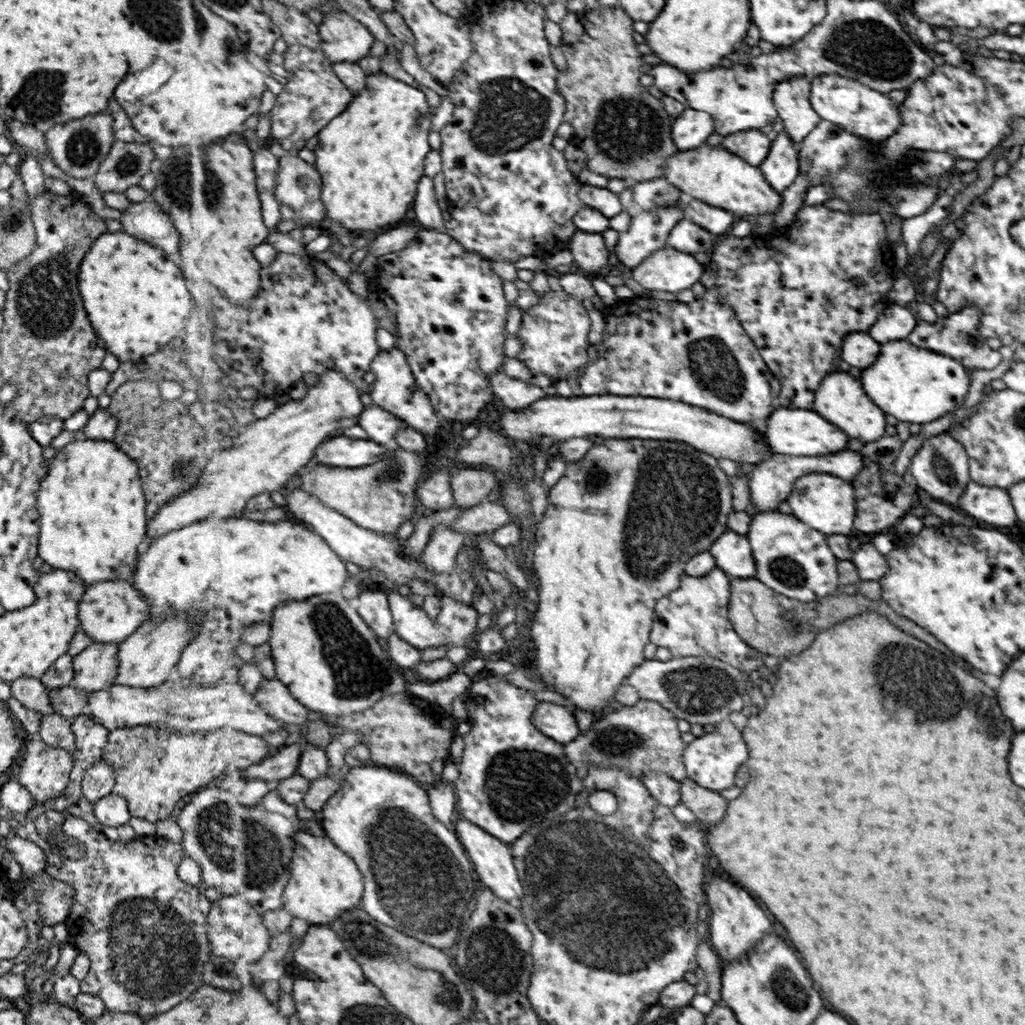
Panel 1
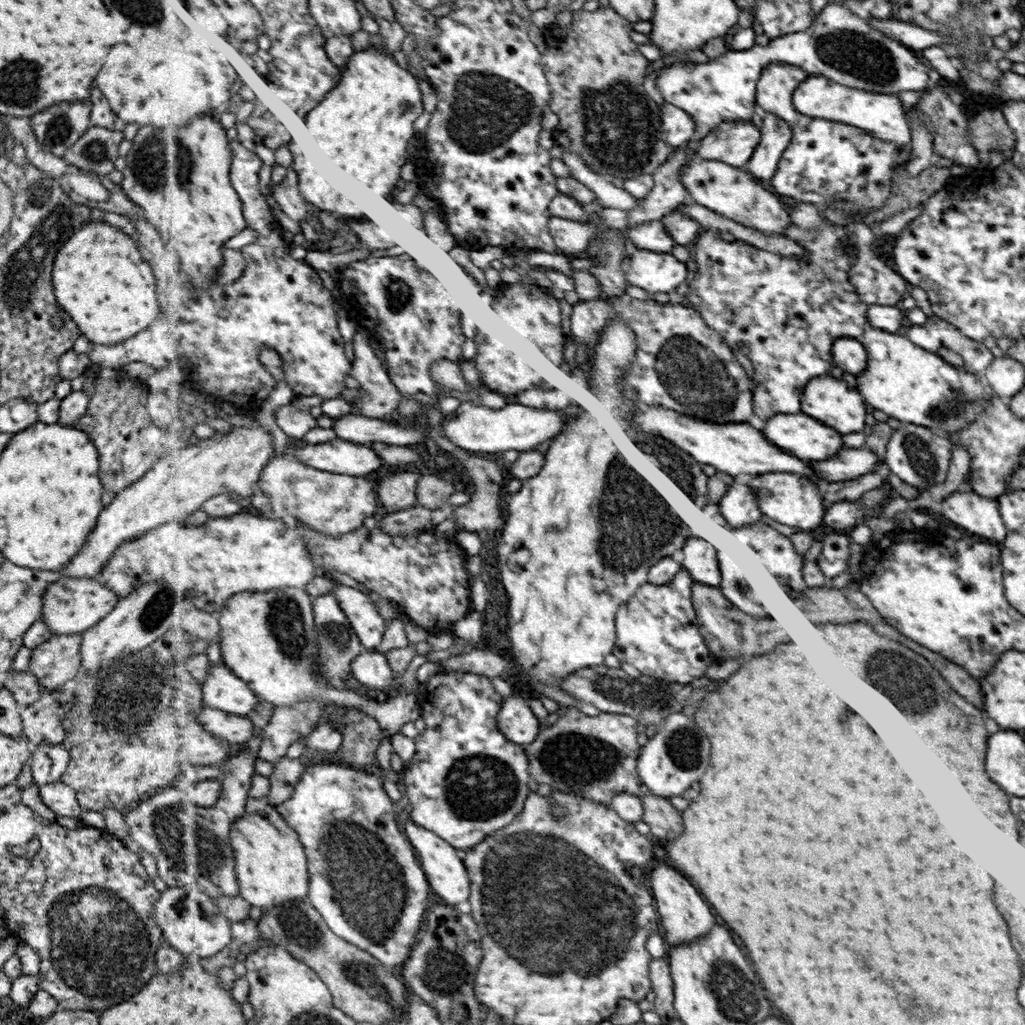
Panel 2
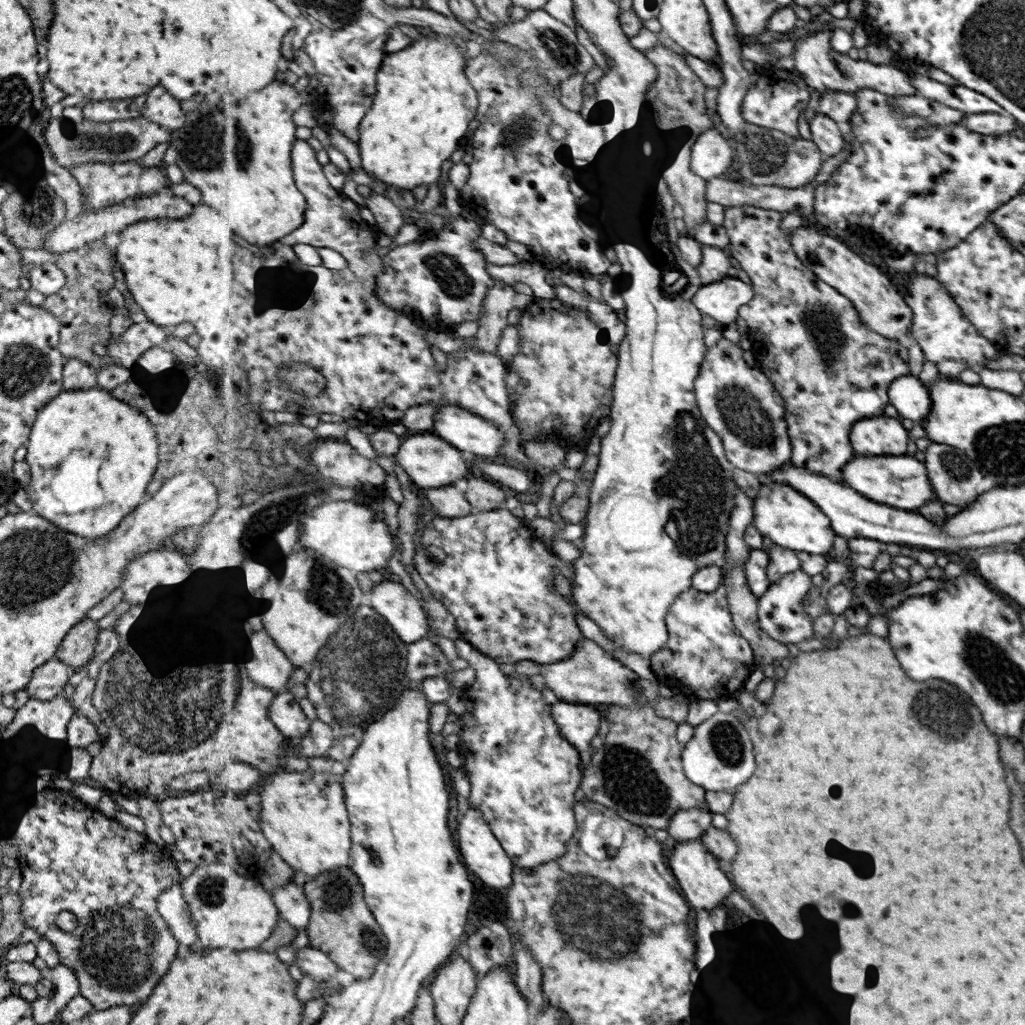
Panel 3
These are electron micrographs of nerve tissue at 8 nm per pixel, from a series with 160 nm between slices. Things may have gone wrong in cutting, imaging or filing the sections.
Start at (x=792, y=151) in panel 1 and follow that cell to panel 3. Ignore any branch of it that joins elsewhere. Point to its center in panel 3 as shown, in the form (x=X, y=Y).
(x=824, y=129)

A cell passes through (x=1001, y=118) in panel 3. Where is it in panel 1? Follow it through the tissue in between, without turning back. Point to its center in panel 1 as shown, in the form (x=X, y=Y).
(x=870, y=115)

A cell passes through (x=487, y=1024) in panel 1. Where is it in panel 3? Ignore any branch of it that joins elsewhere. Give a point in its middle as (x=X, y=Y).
(x=454, y=985)

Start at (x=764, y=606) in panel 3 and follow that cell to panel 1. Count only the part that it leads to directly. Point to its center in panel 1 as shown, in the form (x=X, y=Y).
(x=792, y=559)

